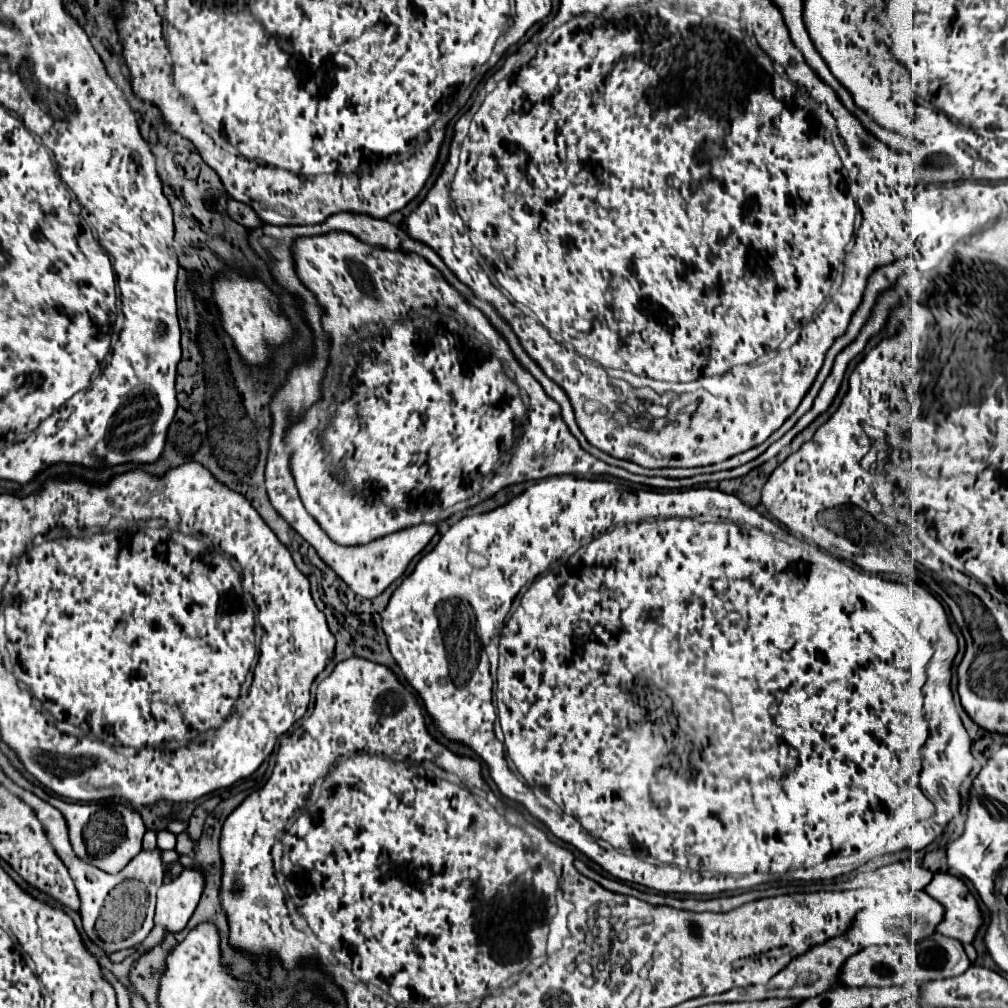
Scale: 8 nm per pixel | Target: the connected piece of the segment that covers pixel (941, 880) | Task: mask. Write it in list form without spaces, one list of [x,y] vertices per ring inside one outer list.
[[[937,872],[925,886],[925,892],[945,908],[943,920],[937,924],[937,932],[963,944],[973,942],[975,932],[983,920],[977,900],[967,890],[967,886],[957,876]]]

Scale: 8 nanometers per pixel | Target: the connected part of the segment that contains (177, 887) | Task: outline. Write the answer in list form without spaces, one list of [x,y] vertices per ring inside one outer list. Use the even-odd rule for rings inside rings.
[[[185,868],[179,878],[159,888],[155,924],[163,926],[165,932],[181,932],[195,912],[201,892],[203,876],[199,876],[199,870]]]

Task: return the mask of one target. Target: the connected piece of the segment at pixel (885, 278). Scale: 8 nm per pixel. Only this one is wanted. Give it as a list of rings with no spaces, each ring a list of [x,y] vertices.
[[[891,264],[877,268],[877,270],[869,276],[867,288],[865,288],[865,292],[863,292],[863,300],[861,300],[857,312],[853,314],[853,318],[851,318],[851,322],[849,322],[849,326],[847,326],[847,332],[845,332],[843,336],[839,336],[839,338],[833,342],[833,346],[829,348],[829,352],[827,352],[827,356],[825,356],[825,368],[821,368],[821,372],[819,372],[819,376],[817,376],[817,382],[815,382],[815,388],[809,392],[809,398],[811,398],[811,396],[813,396],[813,398],[817,396],[817,388],[819,388],[819,384],[829,376],[829,372],[831,372],[831,368],[833,368],[835,356],[837,356],[849,342],[855,340],[855,336],[859,334],[861,326],[865,324],[865,320],[867,320],[867,316],[869,316],[869,312],[871,312],[871,308],[873,308],[873,304],[875,304],[877,294],[883,292],[883,290],[887,290],[889,286],[891,286]]]

